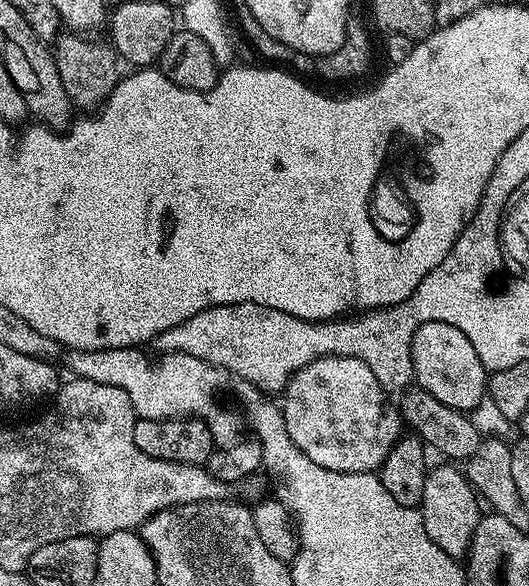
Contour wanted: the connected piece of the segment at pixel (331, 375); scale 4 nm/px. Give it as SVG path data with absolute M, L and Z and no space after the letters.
M323 356L302 366L282 393L284 425L288 438L318 466L335 472L376 472L402 435L402 416L392 409L389 393L370 374L370 366L353 356Z

